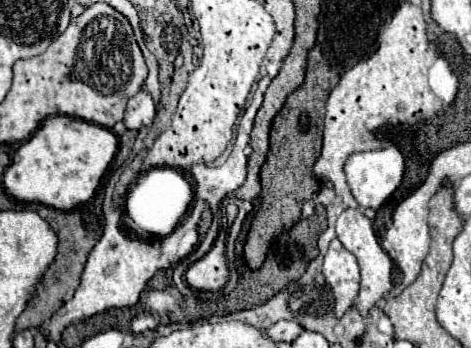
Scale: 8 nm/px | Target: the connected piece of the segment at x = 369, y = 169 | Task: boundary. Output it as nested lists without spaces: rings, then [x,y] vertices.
[[[390,144],[384,150],[352,154],[348,158],[344,170],[346,170],[348,184],[352,188],[352,194],[354,194],[356,202],[362,208],[380,208],[402,182],[402,176],[404,176],[404,156],[402,156],[402,152],[396,146]]]

